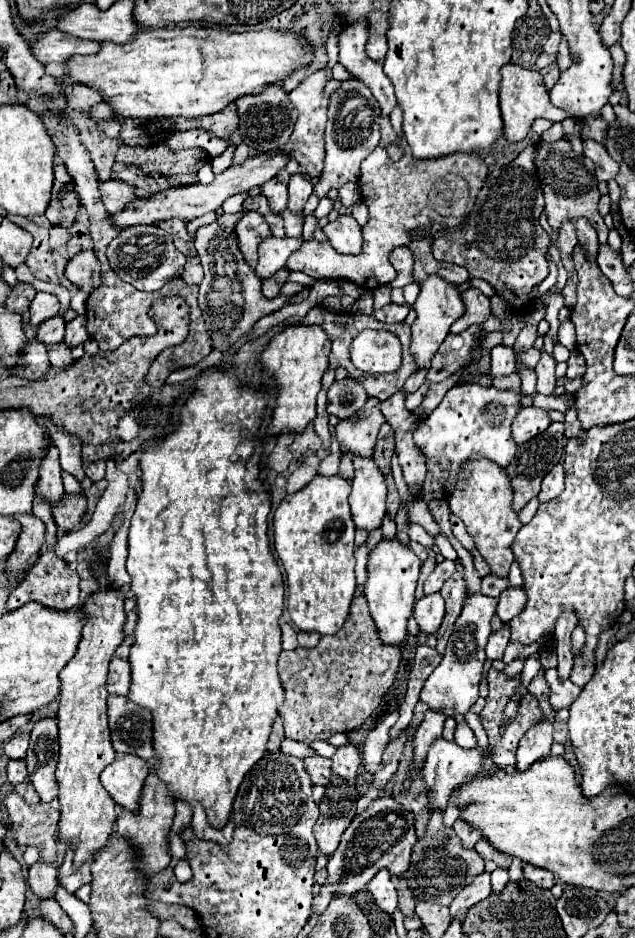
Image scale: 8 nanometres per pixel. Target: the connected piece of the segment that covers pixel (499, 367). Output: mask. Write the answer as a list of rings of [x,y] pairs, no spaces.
[[[500,344],[492,348],[492,376],[506,376],[512,374],[516,370],[516,358],[514,358],[514,350]]]

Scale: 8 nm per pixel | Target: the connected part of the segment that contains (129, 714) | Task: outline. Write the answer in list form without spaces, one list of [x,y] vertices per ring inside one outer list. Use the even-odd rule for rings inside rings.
[[[108,696],[108,718],[114,750],[154,760],[152,748],[152,714],[134,704],[128,696]]]

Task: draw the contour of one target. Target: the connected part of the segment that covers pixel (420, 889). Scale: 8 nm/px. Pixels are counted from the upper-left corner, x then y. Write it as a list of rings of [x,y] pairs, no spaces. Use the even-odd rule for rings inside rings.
[[[432,812],[426,824],[426,834],[416,842],[416,848],[410,858],[410,868],[404,874],[408,880],[408,888],[414,892],[414,896],[424,902],[450,906],[456,892],[460,892],[466,884],[472,882],[474,876],[482,872],[484,872],[484,860],[480,858],[480,854],[460,844],[456,832],[444,826],[442,812]]]

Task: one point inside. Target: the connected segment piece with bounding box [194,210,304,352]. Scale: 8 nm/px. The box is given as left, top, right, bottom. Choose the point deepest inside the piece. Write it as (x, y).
(231, 298)

